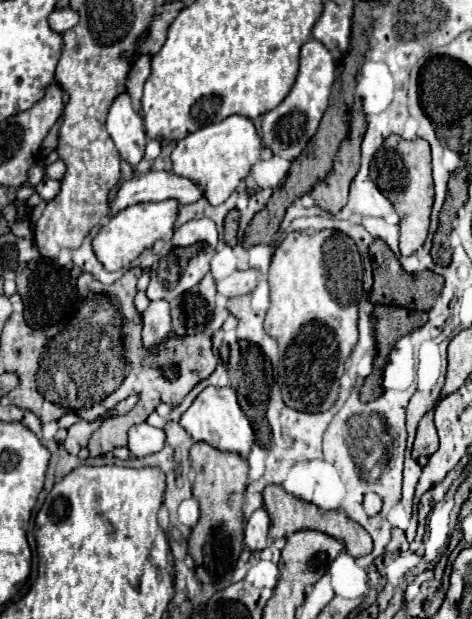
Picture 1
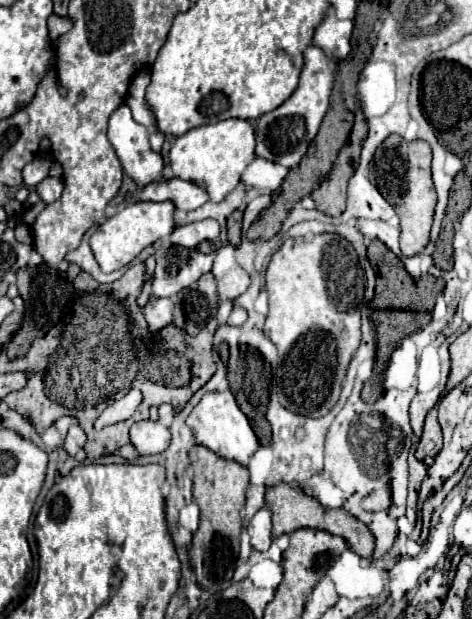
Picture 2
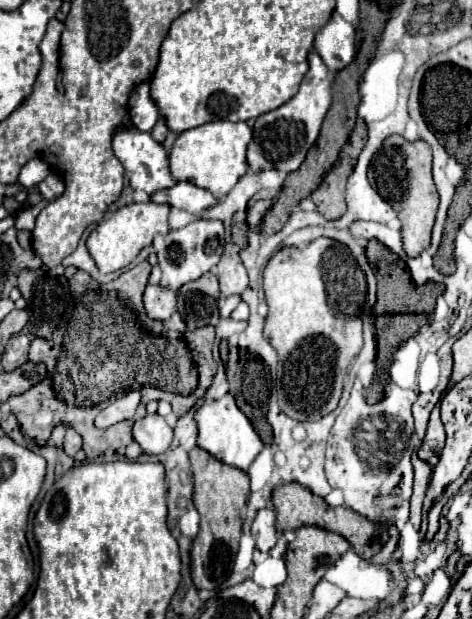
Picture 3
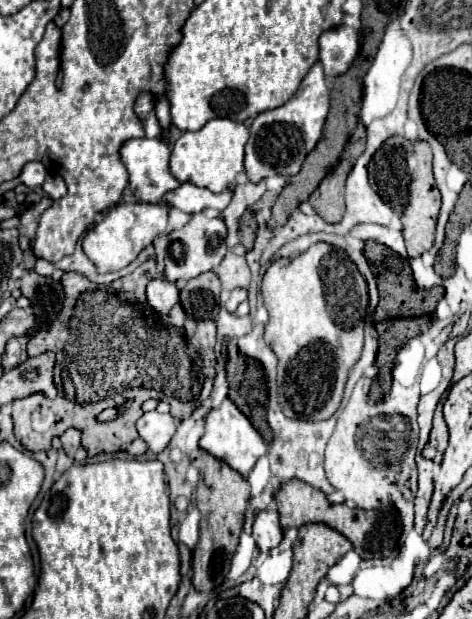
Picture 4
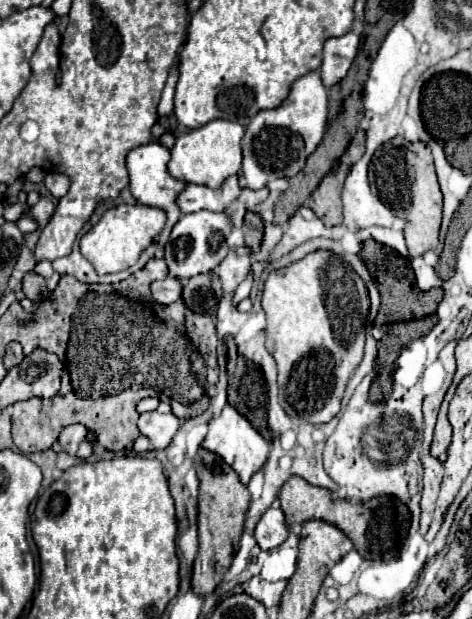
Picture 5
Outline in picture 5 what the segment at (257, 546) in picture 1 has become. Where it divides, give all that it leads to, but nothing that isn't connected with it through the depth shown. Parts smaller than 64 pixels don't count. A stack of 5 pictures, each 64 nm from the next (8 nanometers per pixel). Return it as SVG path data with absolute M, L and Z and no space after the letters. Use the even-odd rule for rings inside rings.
M268 508L254 530L256 542L262 550L272 550L288 538L288 526L284 522L284 512L280 508Z

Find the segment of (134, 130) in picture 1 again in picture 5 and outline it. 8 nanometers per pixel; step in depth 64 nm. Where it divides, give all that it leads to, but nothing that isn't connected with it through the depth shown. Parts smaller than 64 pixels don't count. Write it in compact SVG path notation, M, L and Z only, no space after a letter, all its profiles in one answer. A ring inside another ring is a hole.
M156 140L132 148L126 156L126 166L128 166L128 172L130 172L130 190L132 190L132 196L136 198L136 202L140 202L144 206L162 208L168 214L166 226L161 232L162 241L156 243L156 246L162 250L165 249L168 243L172 226L180 218L180 208L174 202L176 194L180 194L182 188L186 186L182 180L176 180L176 178L168 176L168 168L166 168L168 166L168 156L170 156L170 150L166 146L162 146L160 142L156 142Z

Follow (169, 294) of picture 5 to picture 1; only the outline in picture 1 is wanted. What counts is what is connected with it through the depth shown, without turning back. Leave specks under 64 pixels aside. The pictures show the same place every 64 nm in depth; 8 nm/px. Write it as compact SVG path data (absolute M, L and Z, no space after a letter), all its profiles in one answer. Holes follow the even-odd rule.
M164 300L150 302L150 306L142 314L142 320L144 320L144 330L142 330L144 350L154 350L158 346L164 346L172 334L168 302Z

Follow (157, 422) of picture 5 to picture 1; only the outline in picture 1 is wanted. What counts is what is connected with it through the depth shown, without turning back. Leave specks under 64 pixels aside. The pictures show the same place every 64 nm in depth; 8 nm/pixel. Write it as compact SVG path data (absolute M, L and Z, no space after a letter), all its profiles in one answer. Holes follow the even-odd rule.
M146 422L134 424L128 430L128 450L132 456L142 458L162 450L164 446L164 430L158 430Z

